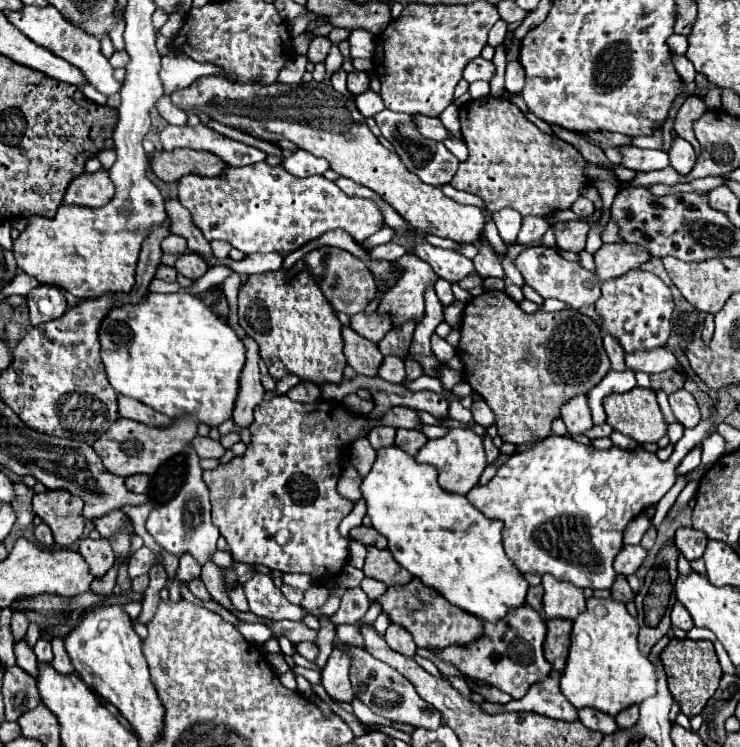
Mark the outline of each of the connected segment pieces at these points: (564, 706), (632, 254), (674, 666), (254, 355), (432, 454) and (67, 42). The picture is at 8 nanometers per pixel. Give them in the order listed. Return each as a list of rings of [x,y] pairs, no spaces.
[[[552,673],[546,679],[538,681],[536,685],[530,687],[526,697],[514,699],[506,705],[494,705],[494,703],[482,703],[482,709],[486,713],[502,713],[502,711],[534,711],[542,713],[552,719],[562,719],[562,721],[574,721],[578,717],[578,711],[570,701],[562,695],[560,691],[560,681],[558,675]]]
[[[630,243],[602,245],[594,253],[594,263],[596,263],[594,273],[598,281],[606,281],[612,277],[620,277],[634,267],[640,267],[648,259],[650,259],[650,253],[646,253],[638,245],[630,245]]]
[[[670,639],[670,643],[662,651],[662,661],[668,673],[668,685],[674,701],[680,705],[680,711],[686,717],[700,715],[708,699],[718,689],[722,679],[722,669],[710,641],[692,641],[692,639]]]
[[[242,337],[242,343],[246,347],[246,365],[240,375],[240,391],[234,405],[234,421],[240,427],[248,427],[252,421],[252,409],[264,399],[266,389],[262,387],[262,373],[260,373],[260,353],[258,343],[252,341],[252,337]]]
[[[450,429],[444,437],[428,441],[422,451],[416,455],[418,463],[430,463],[438,469],[438,483],[444,491],[466,495],[480,479],[486,467],[486,453],[482,447],[482,439],[472,429]]]
[[[52,5],[48,7],[24,7],[22,13],[6,13],[6,17],[10,19],[10,23],[14,23],[28,39],[32,39],[34,43],[50,49],[52,53],[56,53],[58,57],[66,59],[68,63],[76,65],[78,69],[82,69],[86,73],[86,79],[90,85],[94,85],[100,93],[104,95],[112,95],[120,91],[120,83],[116,83],[114,75],[112,75],[112,65],[108,63],[108,59],[102,55],[100,51],[100,41],[92,35],[88,35],[82,27],[74,25],[72,21],[68,21],[58,9],[54,9]]]

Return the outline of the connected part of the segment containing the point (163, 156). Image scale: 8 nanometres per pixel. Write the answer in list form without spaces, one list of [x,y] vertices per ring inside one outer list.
[[[176,149],[176,151],[156,151],[152,153],[152,169],[162,181],[178,181],[184,175],[204,175],[220,177],[228,165],[208,151]]]

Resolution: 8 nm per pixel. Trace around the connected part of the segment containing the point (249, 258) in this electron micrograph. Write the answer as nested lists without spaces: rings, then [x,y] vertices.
[[[252,253],[246,255],[242,261],[236,261],[236,265],[232,265],[232,269],[240,275],[252,275],[252,273],[264,273],[264,271],[278,271],[284,263],[284,255],[282,253]]]

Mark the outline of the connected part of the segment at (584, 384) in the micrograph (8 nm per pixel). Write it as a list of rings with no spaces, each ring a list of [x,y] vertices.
[[[484,291],[466,305],[460,331],[462,339],[458,353],[466,365],[464,379],[492,409],[502,441],[514,445],[548,437],[552,419],[560,415],[562,403],[578,393],[588,393],[610,371],[610,359],[602,347],[600,327],[594,319],[574,309],[554,313],[538,309],[536,313],[524,313],[506,291]]]

